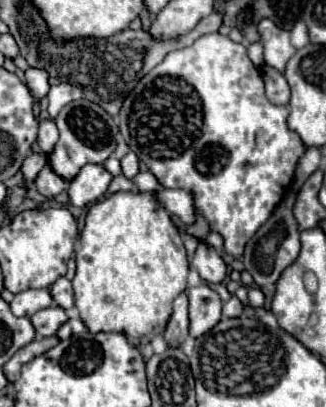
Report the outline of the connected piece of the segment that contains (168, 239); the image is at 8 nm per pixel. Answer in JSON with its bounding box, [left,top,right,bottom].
[73,191,189,347]

